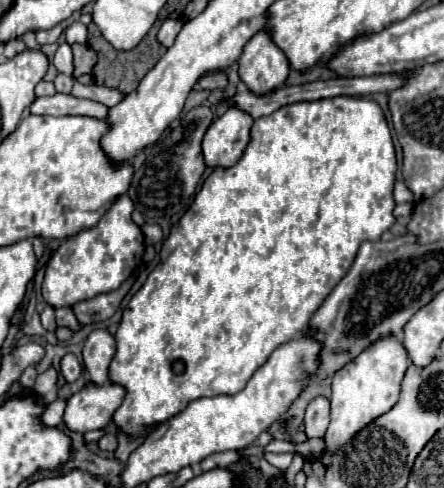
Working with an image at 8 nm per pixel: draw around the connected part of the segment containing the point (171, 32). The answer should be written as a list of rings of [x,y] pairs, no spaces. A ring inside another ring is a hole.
[[[165,20],[159,28],[159,34],[157,34],[157,40],[163,44],[163,46],[171,46],[179,34],[179,30],[183,28],[183,20]]]

